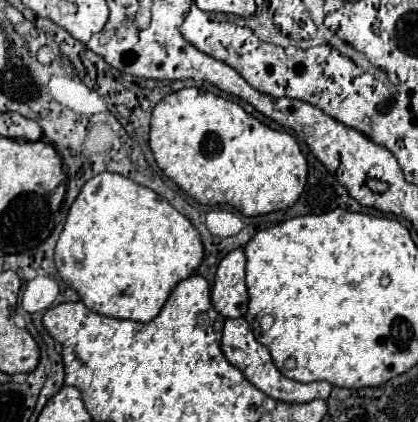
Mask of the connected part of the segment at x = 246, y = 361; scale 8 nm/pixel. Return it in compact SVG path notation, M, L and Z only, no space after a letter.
M239 317L239 319L227 319L225 321L223 337L221 337L221 351L227 357L227 361L245 375L245 379L249 383L253 383L259 391L263 391L271 399L285 401L285 403L309 403L313 399L327 399L329 393L331 393L331 385L327 381L299 383L299 381L293 381L293 379L287 379L285 375L281 375L277 371L277 367L273 365L269 349L255 339L253 331L249 329L249 323L243 317Z

